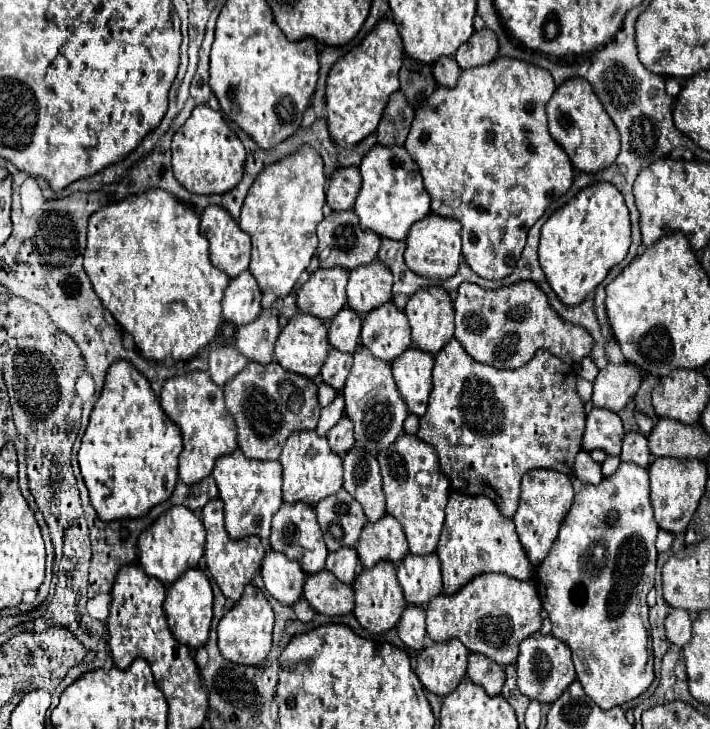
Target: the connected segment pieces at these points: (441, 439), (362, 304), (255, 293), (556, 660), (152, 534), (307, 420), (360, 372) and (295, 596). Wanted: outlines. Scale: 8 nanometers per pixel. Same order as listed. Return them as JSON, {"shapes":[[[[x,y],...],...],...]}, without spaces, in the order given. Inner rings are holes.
{"shapes":[[[[456,339],[446,343],[434,359],[434,387],[428,409],[420,417],[416,437],[436,449],[438,469],[448,477],[454,491],[462,495],[484,495],[498,505],[506,519],[512,519],[518,509],[520,481],[528,471],[544,467],[574,477],[574,459],[580,451],[586,413],[584,401],[576,391],[576,371],[568,363],[540,349],[520,369],[496,369],[472,359]]],[[[376,261],[372,267],[356,267],[348,279],[348,307],[358,315],[388,303],[392,299],[392,273],[384,263]]],[[[242,271],[238,277],[230,279],[228,289],[224,291],[224,299],[222,299],[224,319],[238,327],[252,323],[262,311],[260,297],[262,297],[262,293],[260,293],[252,273]]],[[[536,633],[528,639],[524,639],[524,643],[520,643],[520,655],[518,655],[518,661],[516,661],[516,669],[518,669],[518,689],[526,697],[536,699],[540,703],[552,703],[576,679],[572,653],[554,635]]],[[[172,507],[156,523],[146,529],[138,539],[138,561],[148,577],[160,579],[162,583],[170,585],[174,583],[184,571],[198,565],[200,557],[204,555],[204,539],[206,531],[202,527],[202,521],[188,511],[188,507]]],[[[248,363],[248,367],[244,371],[240,371],[240,375],[236,375],[230,383],[224,385],[224,395],[226,395],[226,407],[234,415],[234,421],[236,421],[236,427],[238,427],[238,447],[244,451],[244,455],[248,455],[252,459],[260,459],[260,461],[278,459],[286,439],[292,433],[296,433],[300,429],[310,431],[318,425],[320,405],[318,405],[318,399],[316,399],[314,381],[304,379],[302,375],[292,375],[284,367],[280,367],[278,363],[270,363],[270,365]],[[286,379],[294,387],[300,389],[302,403],[300,403],[298,411],[292,411],[284,403],[284,399],[278,391],[282,381],[286,381]],[[288,417],[292,417],[292,421]]],[[[360,347],[358,353],[354,353],[354,365],[346,379],[346,387],[342,395],[346,401],[346,407],[344,407],[346,415],[354,423],[356,443],[362,449],[376,455],[388,445],[392,445],[402,435],[402,423],[408,417],[408,409],[404,407],[404,401],[400,399],[396,391],[390,363],[376,359],[370,351],[364,351],[364,347]]],[[[276,551],[266,553],[262,563],[262,577],[268,593],[288,607],[300,599],[306,579],[296,561],[288,559],[286,555],[276,555]]]]}

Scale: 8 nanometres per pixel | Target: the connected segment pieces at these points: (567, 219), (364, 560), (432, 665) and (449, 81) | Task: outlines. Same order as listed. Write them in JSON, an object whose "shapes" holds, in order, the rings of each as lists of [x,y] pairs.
{"shapes":[[[[594,183],[582,189],[570,203],[560,207],[550,215],[550,219],[542,227],[540,235],[540,251],[538,261],[540,267],[548,279],[548,285],[558,295],[558,299],[564,305],[578,305],[582,303],[608,275],[608,271],[618,265],[630,247],[630,219],[628,219],[628,207],[618,191],[614,191],[612,183]]],[[[390,515],[376,523],[366,523],[356,551],[362,567],[366,569],[374,567],[378,561],[400,563],[408,555],[408,543],[402,525]]],[[[452,639],[448,643],[428,641],[418,655],[416,675],[422,681],[424,689],[438,697],[444,697],[452,693],[466,677],[466,663],[468,649],[458,639]]],[[[440,57],[434,67],[432,67],[432,73],[434,73],[434,79],[438,85],[442,87],[456,87],[456,81],[458,81],[458,75],[460,75],[460,67],[456,65],[456,61],[452,57]]]]}

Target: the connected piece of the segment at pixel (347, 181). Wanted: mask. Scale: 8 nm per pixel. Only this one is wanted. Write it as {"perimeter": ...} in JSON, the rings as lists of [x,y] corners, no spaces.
{"perimeter":[[[344,167],[334,171],[332,179],[326,187],[326,203],[332,211],[348,211],[354,209],[356,195],[360,191],[362,179],[358,167]]]}

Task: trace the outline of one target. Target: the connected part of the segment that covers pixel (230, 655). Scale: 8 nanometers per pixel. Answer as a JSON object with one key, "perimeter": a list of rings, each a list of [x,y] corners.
{"perimeter":[[[252,583],[244,589],[242,599],[226,611],[226,615],[218,623],[218,647],[224,659],[240,665],[260,665],[272,647],[272,627],[274,627],[274,613],[260,589]]]}

